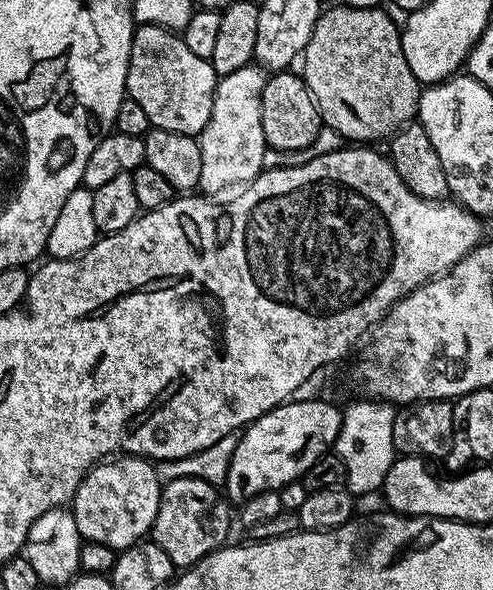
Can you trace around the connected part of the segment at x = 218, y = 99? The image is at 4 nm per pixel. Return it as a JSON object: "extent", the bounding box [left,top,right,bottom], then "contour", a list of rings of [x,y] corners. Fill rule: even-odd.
{"extent":[199,65,267,197],"contour":[[[257,65],[235,69],[230,75],[218,78],[211,117],[199,136],[203,153],[203,166],[199,172],[199,191],[202,196],[217,197],[220,191],[228,187],[248,185],[266,166],[267,144],[263,137],[261,108],[261,94],[266,78],[266,72]]]}

